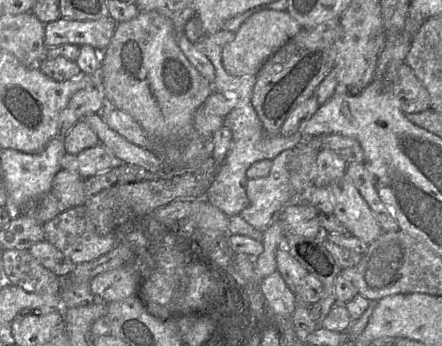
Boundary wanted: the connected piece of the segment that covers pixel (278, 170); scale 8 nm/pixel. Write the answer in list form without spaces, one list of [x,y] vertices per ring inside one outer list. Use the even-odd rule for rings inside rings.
[[[288,149],[276,156],[271,161],[267,176],[247,180],[245,190],[248,206],[239,215],[258,231],[264,232],[287,205],[299,203],[293,200],[288,172],[293,150]]]

